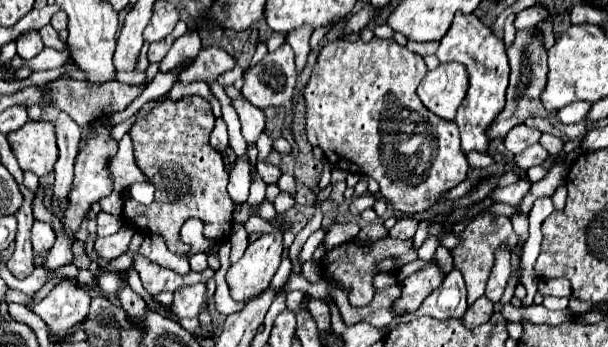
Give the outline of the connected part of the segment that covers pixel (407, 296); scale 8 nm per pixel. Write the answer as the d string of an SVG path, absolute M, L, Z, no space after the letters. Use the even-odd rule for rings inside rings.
M430 260L422 270L404 278L402 280L402 298L394 304L396 312L398 314L416 312L420 308L420 304L424 302L424 298L430 296L430 292L442 284L444 276L446 276L446 272L440 270L438 262Z

